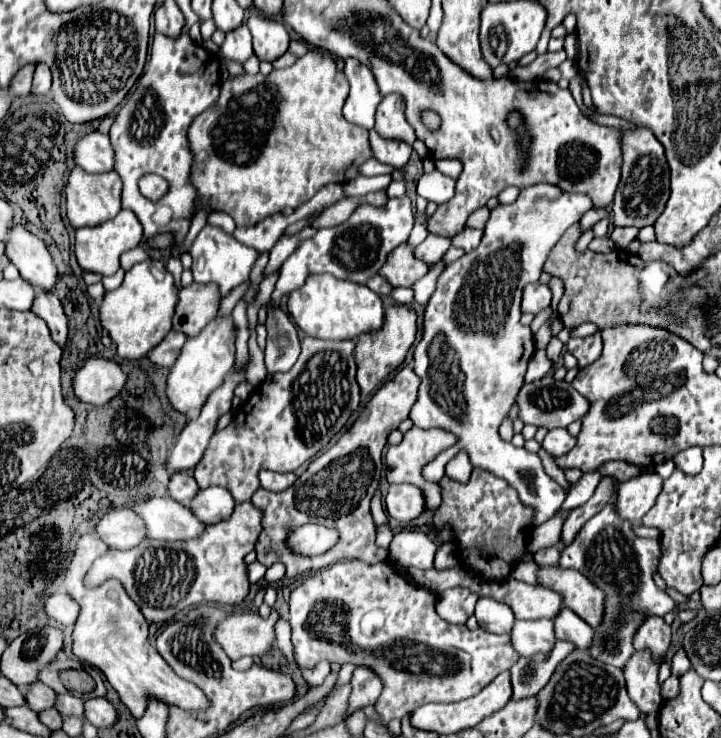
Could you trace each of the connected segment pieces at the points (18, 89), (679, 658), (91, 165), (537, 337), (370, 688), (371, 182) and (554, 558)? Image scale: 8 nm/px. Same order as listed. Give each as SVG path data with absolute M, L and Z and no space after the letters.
M28 64L22 70L18 70L14 80L10 82L10 92L14 96L28 96L32 86L32 74L34 74L34 64Z
M681 647L672 659L671 674L677 677L681 677L689 670L690 666L690 660L684 648Z
M98 130L80 138L74 146L74 162L84 172L110 172L114 166L114 150L106 134Z
M548 319L545 325L543 325L538 332L534 335L534 342L536 349L546 349L547 345L552 337L550 326L555 319Z
M356 668L352 674L352 694L350 694L350 708L348 714L360 710L364 706L374 706L382 692L382 680L372 668Z
M358 176L358 178L354 178L354 180L350 180L350 182L344 184L344 196L346 196L346 198L366 196L366 194L370 194L370 192L388 188L390 182L392 182L390 176L372 176L372 178Z
M550 546L550 548L542 548L534 554L534 562L538 566L554 566L558 564L558 556L560 556L560 548L558 546Z

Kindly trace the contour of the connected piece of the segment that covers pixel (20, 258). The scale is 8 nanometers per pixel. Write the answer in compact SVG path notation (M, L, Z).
M14 226L4 248L8 260L20 270L20 276L44 290L52 290L58 270L40 238L30 234L24 226Z

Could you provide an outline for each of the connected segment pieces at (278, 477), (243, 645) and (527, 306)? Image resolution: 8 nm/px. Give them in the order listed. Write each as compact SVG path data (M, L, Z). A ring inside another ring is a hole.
M262 470L258 474L258 478L260 478L260 486L266 490L272 490L272 492L282 492L296 482L296 474L278 474L278 472L270 472L270 470Z
M272 610L268 620L260 614L232 614L220 620L214 630L214 642L230 660L238 660L240 656L264 656L276 644L276 620L276 610Z
M528 284L524 288L524 296L522 296L522 312L540 312L542 308L546 308L550 304L550 288L546 284Z

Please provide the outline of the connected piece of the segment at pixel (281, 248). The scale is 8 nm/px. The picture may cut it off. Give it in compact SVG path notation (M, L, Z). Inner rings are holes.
M304 228L302 232L298 232L298 234L282 234L280 236L280 240L274 244L274 248L270 250L270 260L268 260L268 266L264 268L264 276L268 276L268 274L272 274L274 270L278 270L280 266L282 266L282 262L298 248L298 244L302 242L302 240L306 240L306 238L310 238L314 234L314 230L312 228Z

